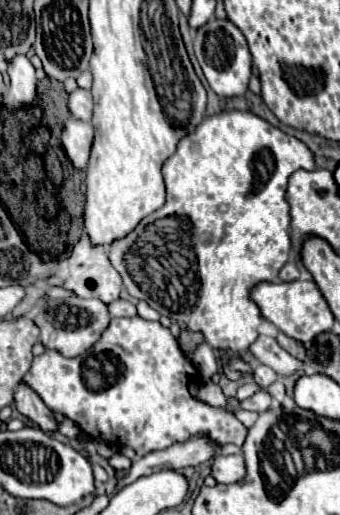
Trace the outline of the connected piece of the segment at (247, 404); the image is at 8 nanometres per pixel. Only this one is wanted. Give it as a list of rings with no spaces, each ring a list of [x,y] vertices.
[[[260,390],[254,396],[242,400],[240,408],[242,410],[252,410],[252,412],[266,412],[270,408],[270,404],[272,404],[272,396],[266,390]]]

